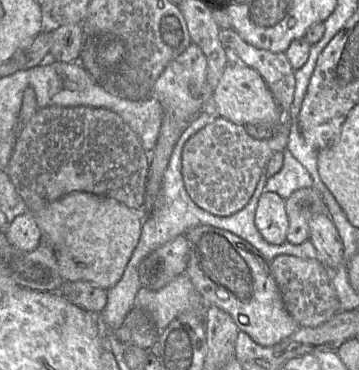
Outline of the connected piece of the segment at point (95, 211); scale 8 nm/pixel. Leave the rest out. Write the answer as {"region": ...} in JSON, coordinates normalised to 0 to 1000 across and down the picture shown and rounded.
{"region":[[[209,516],[153,541],[114,568],[86,573],[117,635],[156,689],[164,738],[178,759],[245,759],[301,784],[337,751],[343,732],[379,668],[401,586],[384,568],[304,532]]]}

